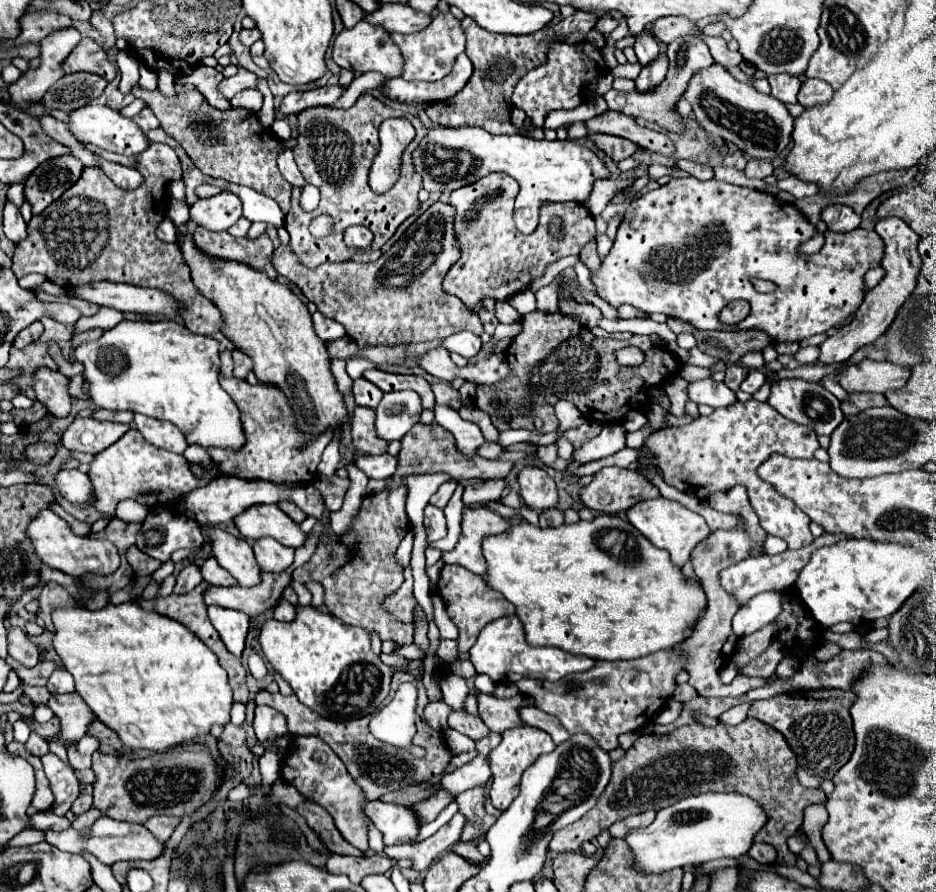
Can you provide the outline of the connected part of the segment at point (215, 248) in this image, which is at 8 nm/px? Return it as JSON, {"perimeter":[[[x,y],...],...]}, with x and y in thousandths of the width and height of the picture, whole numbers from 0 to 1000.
{"perimeter":[[[210,254],[206,266],[208,266],[208,275],[215,281],[236,290],[264,295],[270,302],[283,304],[285,308],[290,308],[290,313],[296,313],[296,304],[292,302],[290,295],[292,272],[285,261],[266,268],[266,266],[249,266],[245,261],[230,261],[230,259],[221,259],[219,254]]]}

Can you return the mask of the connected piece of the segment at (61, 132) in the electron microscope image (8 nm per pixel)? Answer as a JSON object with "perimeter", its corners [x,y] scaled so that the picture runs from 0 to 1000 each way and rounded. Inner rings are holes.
{"perimeter":[[[46,129],[46,131],[44,131],[44,140],[46,140],[46,145],[48,145],[48,149],[50,149],[52,154],[57,154],[57,156],[63,158],[65,163],[74,165],[74,167],[78,169],[78,174],[80,174],[82,178],[87,178],[93,187],[106,187],[106,180],[101,178],[101,174],[97,174],[97,172],[74,149],[74,145],[72,145],[69,138],[65,138],[65,136],[61,136],[61,133],[52,131],[52,129]]]}

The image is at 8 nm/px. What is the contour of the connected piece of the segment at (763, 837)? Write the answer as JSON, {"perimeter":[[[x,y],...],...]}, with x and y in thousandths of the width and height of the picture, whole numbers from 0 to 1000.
{"perimeter":[[[796,806],[781,815],[766,811],[764,815],[751,815],[747,811],[732,813],[710,824],[685,824],[678,835],[655,855],[655,869],[638,902],[619,920],[601,927],[589,941],[587,952],[591,956],[619,954],[625,943],[634,943],[642,932],[649,932],[657,920],[687,909],[704,909],[730,893],[738,893],[755,887],[794,889],[811,896],[819,909],[819,925],[809,934],[807,943],[828,950],[834,970],[849,970],[849,959],[841,952],[841,938],[845,938],[858,923],[858,907],[866,900],[881,900],[877,885],[860,885],[849,869],[851,853],[839,833],[837,824],[809,808]]]}

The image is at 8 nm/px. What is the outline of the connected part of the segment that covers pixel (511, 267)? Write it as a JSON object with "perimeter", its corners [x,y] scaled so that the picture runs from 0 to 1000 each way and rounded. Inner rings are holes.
{"perimeter":[[[522,194],[520,198],[512,201],[510,205],[493,210],[493,212],[484,214],[484,219],[482,219],[480,230],[486,232],[486,261],[490,266],[495,284],[493,284],[493,290],[473,311],[473,324],[478,324],[478,328],[482,328],[482,331],[488,331],[490,335],[497,335],[497,340],[505,349],[510,349],[514,344],[516,333],[527,333],[529,331],[529,335],[540,337],[548,328],[559,326],[561,322],[565,322],[565,317],[572,311],[580,308],[580,304],[587,295],[591,295],[593,290],[599,290],[604,286],[616,286],[621,281],[621,277],[629,268],[636,266],[634,243],[629,241],[629,234],[625,230],[619,230],[619,228],[593,228],[593,230],[580,232],[578,243],[576,243],[576,254],[567,263],[559,263],[557,259],[552,259],[552,254],[548,250],[548,228],[550,228],[552,214],[554,214],[552,203],[546,196],[542,196],[542,194]],[[593,243],[599,246],[601,266],[591,266],[587,261],[587,250]]]}

